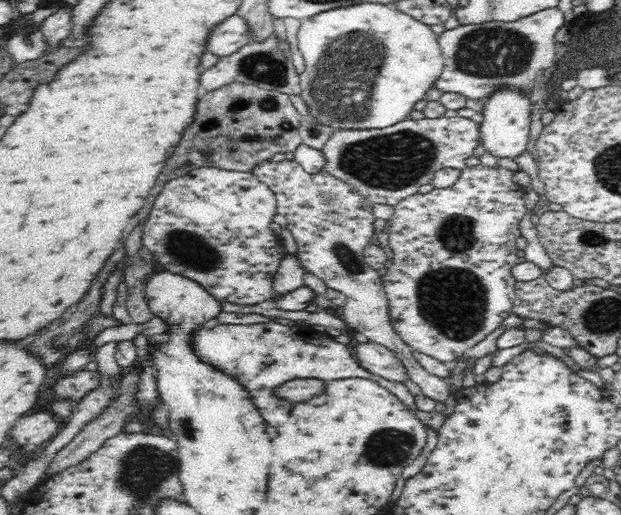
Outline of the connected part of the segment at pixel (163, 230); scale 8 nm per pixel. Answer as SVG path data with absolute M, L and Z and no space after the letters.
M218 167L195 168L188 172L188 174L170 179L168 182L163 184L163 189L155 198L147 219L142 221L142 242L144 248L152 252L154 262L162 264L162 266L166 268L166 271L170 271L196 281L198 284L202 285L204 289L206 289L208 294L216 298L219 302L226 301L240 306L266 305L275 296L273 287L275 272L280 266L280 261L287 253L287 250L284 248L284 245L281 244L279 237L274 235L274 232L270 229L272 218L274 218L276 213L277 202L274 193L270 190L270 188L268 188L267 184L260 182L254 173L230 171Z

